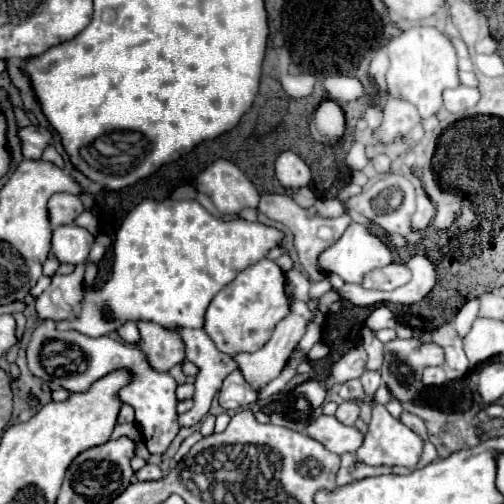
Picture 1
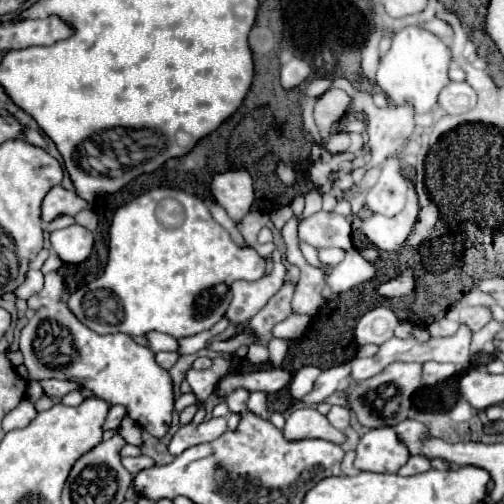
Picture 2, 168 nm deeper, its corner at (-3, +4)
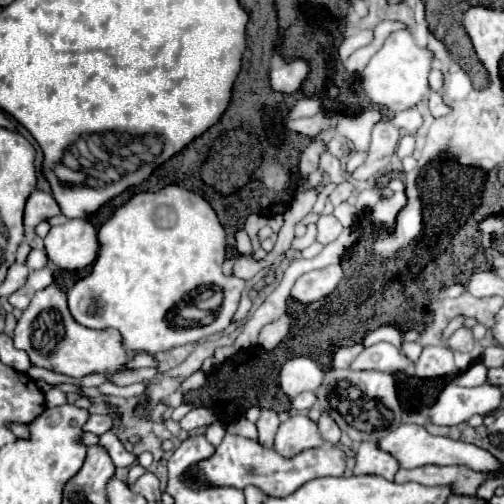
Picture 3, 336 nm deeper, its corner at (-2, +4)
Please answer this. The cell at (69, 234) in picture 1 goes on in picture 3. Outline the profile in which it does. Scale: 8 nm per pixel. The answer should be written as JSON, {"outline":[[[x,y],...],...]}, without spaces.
{"outline":[[[68,220],[66,224],[52,226],[48,236],[44,238],[46,254],[52,264],[56,264],[62,270],[80,270],[86,268],[88,264],[94,262],[96,252],[98,252],[98,236],[96,228],[88,220]]]}

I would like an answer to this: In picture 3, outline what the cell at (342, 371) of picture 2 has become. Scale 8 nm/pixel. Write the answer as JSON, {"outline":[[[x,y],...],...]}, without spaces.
{"outline":[[[302,392],[292,400],[292,408],[296,410],[308,410],[312,404],[316,402],[316,394],[314,392]]]}

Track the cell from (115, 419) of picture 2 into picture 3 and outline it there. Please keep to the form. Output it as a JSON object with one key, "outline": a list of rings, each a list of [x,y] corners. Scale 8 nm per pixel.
{"outline":[[[92,414],[90,420],[84,424],[84,432],[94,432],[94,434],[104,434],[112,430],[112,418],[108,414]]]}

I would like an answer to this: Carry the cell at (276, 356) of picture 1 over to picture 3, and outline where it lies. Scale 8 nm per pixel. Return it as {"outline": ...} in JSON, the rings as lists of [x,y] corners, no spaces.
{"outline":[[[340,264],[306,272],[296,280],[296,284],[292,288],[292,298],[302,304],[318,300],[324,294],[330,294],[338,286],[340,278],[342,278]]]}

